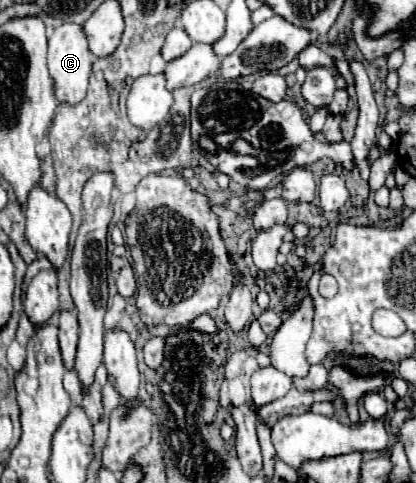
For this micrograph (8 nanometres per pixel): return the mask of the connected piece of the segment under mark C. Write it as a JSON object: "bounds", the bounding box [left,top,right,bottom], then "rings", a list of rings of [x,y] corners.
{"bounds":[47,22,95,104],"rings":[[[63,22],[49,36],[47,62],[49,62],[49,74],[55,80],[55,92],[57,92],[59,102],[75,104],[75,102],[81,102],[85,98],[89,76],[91,76],[91,66],[95,60],[95,54],[89,50],[87,42],[89,40],[87,40],[87,34],[83,32],[83,26],[73,24],[73,22]]]}

